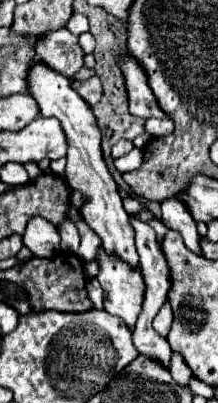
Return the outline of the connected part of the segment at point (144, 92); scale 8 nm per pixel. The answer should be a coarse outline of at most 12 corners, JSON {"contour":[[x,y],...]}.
{"contour":[[122,61],[130,113],[166,119],[138,61]]}

